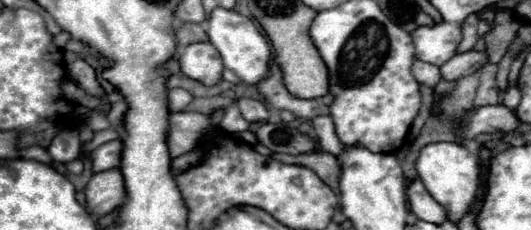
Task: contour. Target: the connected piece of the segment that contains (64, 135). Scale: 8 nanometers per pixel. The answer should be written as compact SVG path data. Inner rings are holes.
M62 131L54 137L54 141L48 147L48 153L52 155L54 161L58 163L68 163L80 157L80 139L78 139L78 131Z

